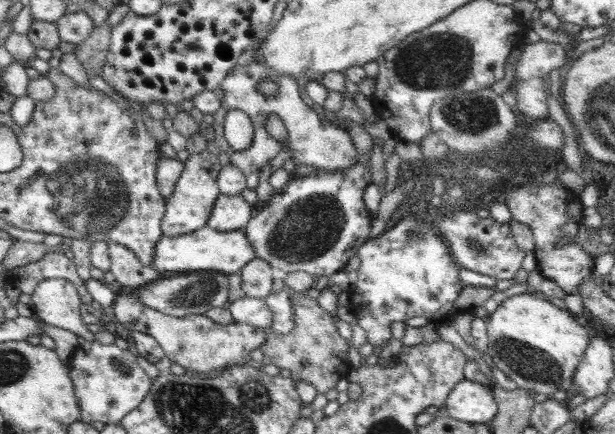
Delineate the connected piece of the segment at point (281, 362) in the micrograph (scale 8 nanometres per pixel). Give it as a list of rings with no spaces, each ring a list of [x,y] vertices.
[[[284,286],[288,291],[288,299],[292,302],[295,314],[295,324],[289,334],[266,334],[266,341],[259,346],[265,356],[271,358],[278,368],[287,368],[293,374],[294,382],[306,380],[316,388],[317,394],[326,394],[335,388],[340,378],[347,378],[349,368],[348,350],[350,343],[337,332],[337,326],[332,321],[332,315],[326,312],[319,304],[310,298],[306,292],[294,292],[290,287]]]

